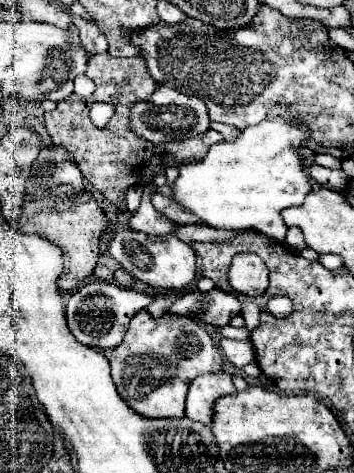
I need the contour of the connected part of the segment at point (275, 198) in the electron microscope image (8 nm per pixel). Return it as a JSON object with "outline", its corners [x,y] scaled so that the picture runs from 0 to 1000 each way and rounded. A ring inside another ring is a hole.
{"outline":[[[771,252],[771,256],[698,268],[675,294],[607,302],[573,340],[511,345],[483,421],[528,438],[540,450],[573,463],[590,480],[664,484],[664,488],[720,484],[720,488],[737,488],[743,497],[760,497],[777,510],[799,510],[811,476],[794,463],[794,446],[828,433],[850,433],[862,425],[862,412],[884,404],[879,374],[856,366],[862,349],[856,349],[850,315],[862,311],[867,294],[879,294],[879,281],[850,252],[845,256]]]}

